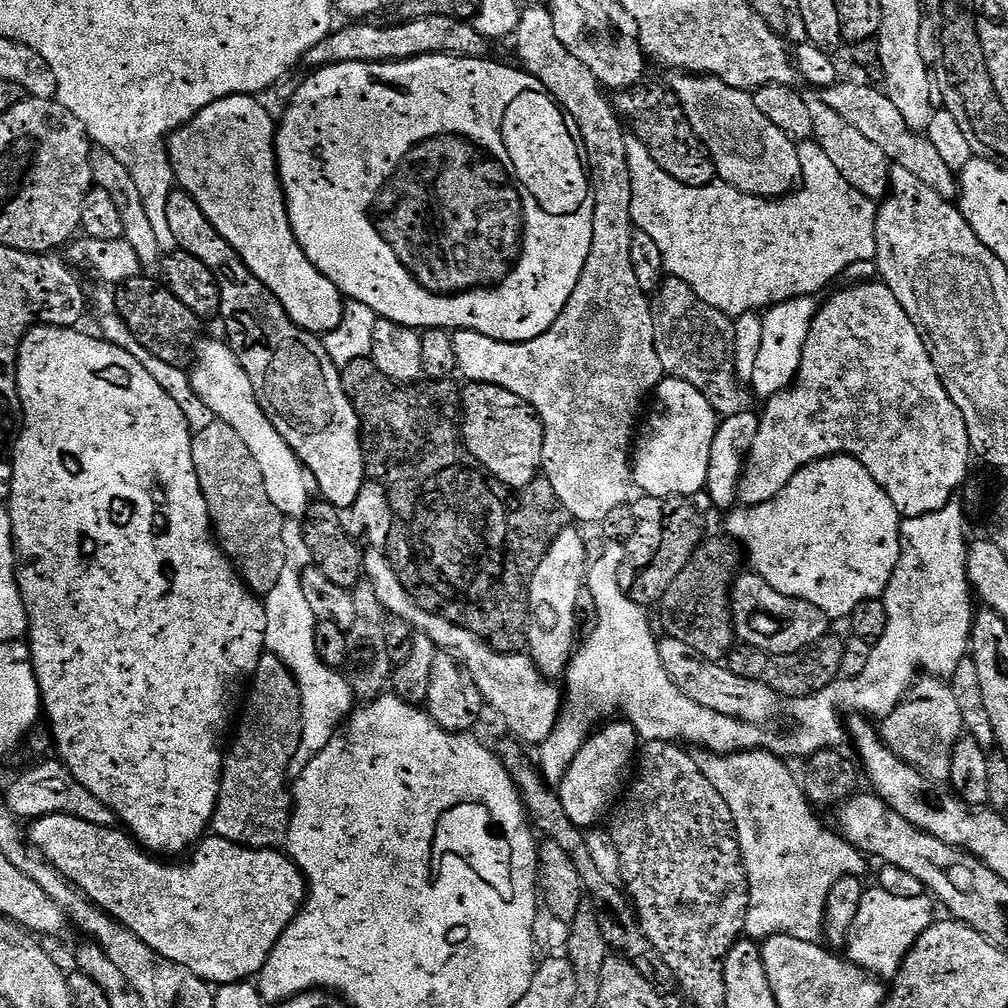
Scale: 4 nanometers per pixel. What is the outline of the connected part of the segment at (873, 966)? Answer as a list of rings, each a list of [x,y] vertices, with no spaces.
[[[879,886],[869,887],[862,898],[862,906],[858,906],[858,918],[854,918],[854,926],[850,926],[847,959],[873,976],[895,978],[908,952],[933,923],[934,904],[927,895],[904,898]]]

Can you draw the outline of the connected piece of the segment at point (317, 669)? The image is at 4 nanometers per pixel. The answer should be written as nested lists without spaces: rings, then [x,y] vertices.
[[[288,522],[288,532],[282,532],[282,536],[288,536],[288,546],[286,547],[288,565],[282,570],[282,578],[278,578],[278,586],[274,586],[274,590],[270,590],[263,601],[266,610],[264,646],[271,655],[273,652],[277,656],[273,657],[283,667],[291,672],[295,687],[298,689],[300,717],[302,718],[302,742],[298,746],[298,754],[294,754],[294,762],[290,762],[290,770],[288,771],[289,777],[295,778],[302,774],[302,770],[306,770],[306,766],[310,766],[310,762],[317,754],[326,750],[328,743],[341,731],[342,725],[354,711],[354,697],[347,675],[343,671],[326,666],[326,662],[322,662],[322,658],[318,654],[318,646],[314,646],[317,619],[314,610],[310,610],[310,606],[306,602],[306,594],[302,594],[302,578],[300,577],[301,572],[312,564],[310,546],[300,544],[300,532],[296,532],[296,523],[290,524]]]

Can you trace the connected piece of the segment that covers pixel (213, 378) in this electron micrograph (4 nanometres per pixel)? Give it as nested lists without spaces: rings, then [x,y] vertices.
[[[223,339],[207,340],[199,345],[198,355],[190,369],[194,390],[213,411],[215,419],[233,428],[238,438],[250,446],[250,454],[254,454],[254,458],[258,458],[258,466],[262,466],[262,478],[266,482],[266,494],[270,494],[270,502],[278,506],[285,518],[303,517],[310,503],[310,476],[304,463],[296,457],[282,434],[274,430],[270,418],[262,410],[254,386],[250,386],[250,374],[242,370],[232,345]]]

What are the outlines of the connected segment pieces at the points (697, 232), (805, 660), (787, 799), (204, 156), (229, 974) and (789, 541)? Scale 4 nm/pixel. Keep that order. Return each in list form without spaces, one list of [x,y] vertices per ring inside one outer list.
[[[631,134],[626,135],[626,158],[630,166],[633,225],[635,225],[639,231],[641,228],[641,230],[656,243],[656,248],[660,251],[660,260],[664,263],[664,268],[668,271],[667,275],[671,277],[671,279],[686,282],[686,284],[698,294],[698,298],[702,302],[706,302],[706,306],[714,306],[714,310],[722,310],[722,314],[735,318],[744,316],[748,312],[767,310],[775,304],[784,303],[790,299],[798,299],[803,296],[819,297],[819,292],[822,291],[827,284],[832,284],[835,280],[839,281],[841,277],[843,277],[845,270],[848,267],[852,267],[854,262],[876,259],[877,201],[866,198],[861,192],[852,188],[850,182],[846,182],[846,178],[842,178],[842,174],[838,172],[838,166],[834,166],[834,162],[830,162],[830,157],[826,154],[826,150],[822,150],[822,146],[818,143],[808,142],[803,145],[802,187],[787,196],[779,198],[751,196],[723,182],[713,182],[701,188],[686,186],[682,182],[670,178],[670,174],[666,174],[666,170],[662,170],[658,166],[658,162],[654,162],[654,158],[650,154],[648,147],[644,145],[638,137]]]
[[[835,634],[824,636],[812,647],[803,648],[801,652],[789,656],[770,654],[766,650],[747,646],[736,646],[726,657],[726,667],[734,674],[738,674],[738,678],[750,678],[754,682],[762,682],[762,686],[770,686],[784,698],[815,696],[841,675],[844,646],[845,641],[841,638],[839,640]]]
[[[753,750],[736,752],[732,756],[704,754],[699,757],[702,774],[726,798],[732,820],[736,823],[736,841],[740,844],[740,858],[748,876],[748,913],[744,931],[753,941],[763,942],[770,936],[802,938],[802,942],[815,944],[825,939],[824,911],[830,886],[843,876],[863,877],[869,861],[863,852],[844,841],[844,837],[824,828],[815,816],[813,805],[804,795],[803,783],[787,768],[785,761],[774,752]]]
[[[250,96],[222,98],[218,102],[214,102],[210,106],[203,108],[188,124],[183,124],[180,128],[177,128],[166,141],[168,146],[168,160],[172,163],[172,175],[175,183],[179,185],[184,192],[189,194],[189,196],[197,202],[198,206],[201,207],[202,213],[205,214],[218,234],[237,251],[238,255],[241,256],[242,262],[244,262],[249,270],[276,295],[278,302],[282,302],[286,314],[292,321],[294,321],[299,328],[305,328],[308,332],[325,334],[334,330],[338,324],[342,322],[343,308],[346,300],[342,293],[336,289],[334,282],[330,282],[330,278],[326,278],[323,272],[319,272],[319,270],[309,262],[307,254],[296,241],[296,235],[292,229],[290,218],[288,217],[288,205],[284,198],[284,190],[280,182],[280,174],[278,171],[278,161],[276,158],[276,133],[278,131],[278,124],[275,119],[272,121],[271,114],[268,113],[258,101],[259,99]]]
[[[44,815],[31,821],[29,828],[32,829],[27,829],[26,836],[32,847],[72,881],[93,904],[99,905],[109,916],[138,934],[150,950],[184,966],[212,986],[259,977],[274,946],[296,919],[297,912],[304,907],[304,875],[300,867],[280,850],[247,848],[221,836],[208,834],[195,845],[185,864],[163,864],[160,861],[163,859],[153,858],[127,831],[116,826],[103,828],[73,816]]]
[[[828,456],[807,464],[798,474],[794,474],[792,481],[773,500],[755,506],[737,507],[732,514],[730,536],[746,549],[746,560],[751,571],[770,582],[778,594],[802,598],[818,606],[818,610],[825,612],[833,621],[843,621],[851,616],[862,602],[881,599],[899,564],[900,512],[894,502],[890,502],[886,490],[874,482],[866,466],[862,466],[853,456]]]

